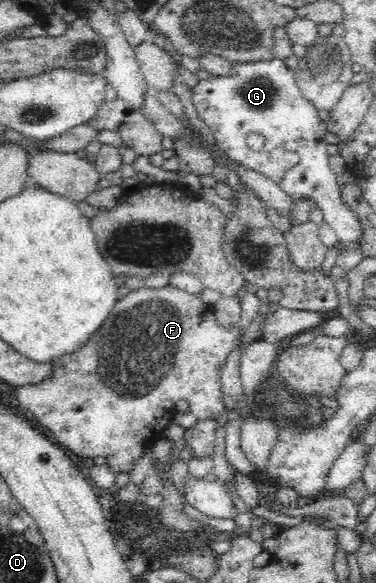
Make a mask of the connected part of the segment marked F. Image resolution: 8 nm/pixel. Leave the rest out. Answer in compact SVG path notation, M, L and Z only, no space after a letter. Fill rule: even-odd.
M172 285L163 286L159 289L149 289L142 287L133 291L129 291L124 298L117 300L113 306L108 318L104 324L92 334L92 338L86 344L82 344L78 350L64 354L62 358L58 358L53 362L52 372L50 376L38 384L26 385L17 387L16 400L18 406L30 414L30 416L38 422L42 428L46 428L56 438L56 442L60 442L62 446L66 446L74 454L81 458L96 458L96 456L104 456L106 464L114 470L116 474L123 472L132 472L136 460L144 454L144 450L149 448L158 438L164 435L164 429L173 420L174 414L177 412L176 403L179 400L186 400L190 405L190 413L198 417L198 420L203 421L206 419L213 419L215 416L219 419L221 412L226 410L222 398L221 375L219 368L223 365L223 360L226 355L234 348L235 340L239 335L239 323L224 328L215 317L215 307L204 303L200 296L190 294L185 290L173 287Z

